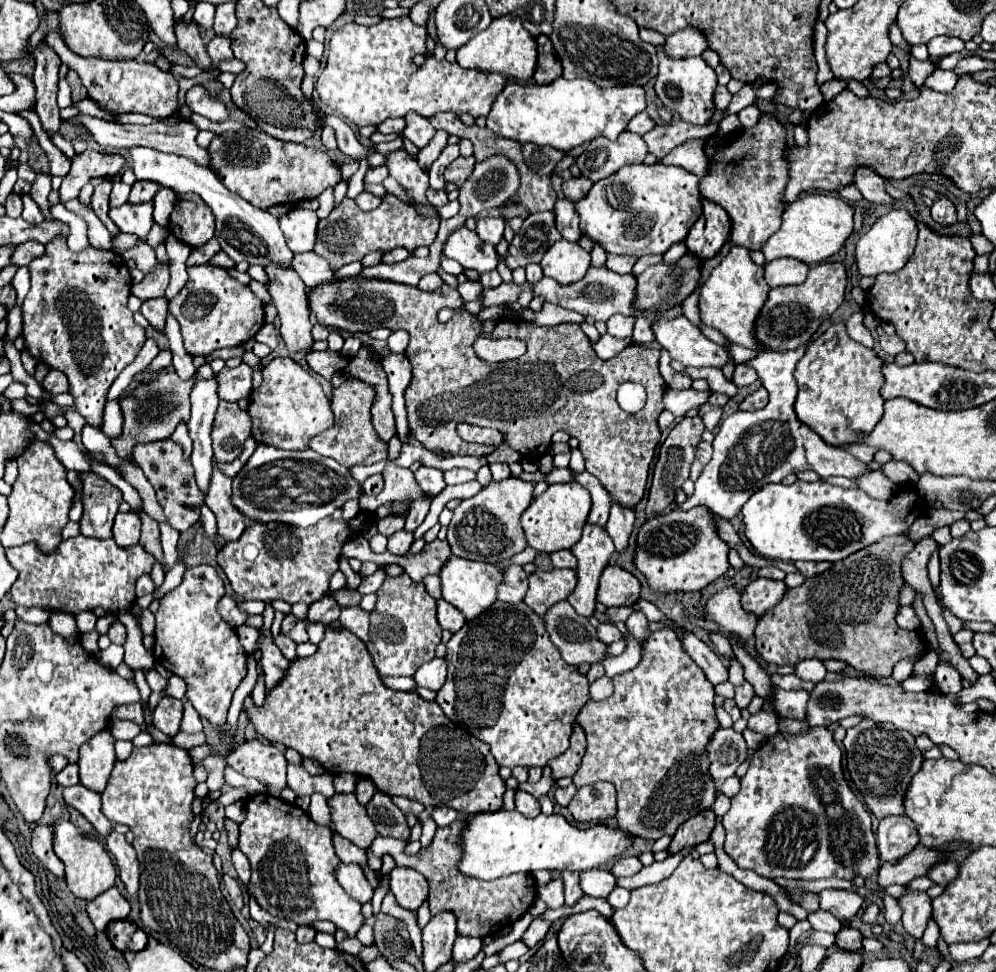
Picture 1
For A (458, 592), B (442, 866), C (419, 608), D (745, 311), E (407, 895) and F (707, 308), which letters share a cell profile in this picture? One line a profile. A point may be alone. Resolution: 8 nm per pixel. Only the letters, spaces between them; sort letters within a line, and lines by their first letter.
A
B
C
D F
E

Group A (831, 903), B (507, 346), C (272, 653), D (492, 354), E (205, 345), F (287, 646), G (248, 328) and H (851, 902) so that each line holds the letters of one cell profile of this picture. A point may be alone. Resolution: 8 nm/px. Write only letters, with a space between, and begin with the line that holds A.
A H
B D
C
E G
F

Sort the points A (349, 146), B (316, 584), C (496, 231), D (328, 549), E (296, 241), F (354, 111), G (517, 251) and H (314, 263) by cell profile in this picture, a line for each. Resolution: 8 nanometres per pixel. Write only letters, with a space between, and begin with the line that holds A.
A
B D
C
E
F
G
H

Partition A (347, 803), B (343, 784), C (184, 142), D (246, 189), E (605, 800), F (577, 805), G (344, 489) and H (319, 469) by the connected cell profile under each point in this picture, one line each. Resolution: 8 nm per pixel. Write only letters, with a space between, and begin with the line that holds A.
A
B
C
D
E F
G H

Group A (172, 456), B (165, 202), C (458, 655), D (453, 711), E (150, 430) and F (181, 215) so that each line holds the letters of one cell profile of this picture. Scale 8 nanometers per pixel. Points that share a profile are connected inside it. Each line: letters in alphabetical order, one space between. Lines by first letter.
A
B
C D
E
F

